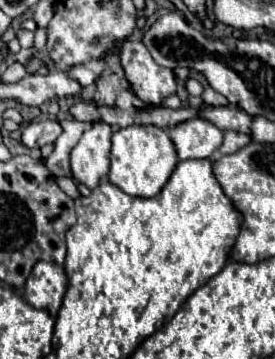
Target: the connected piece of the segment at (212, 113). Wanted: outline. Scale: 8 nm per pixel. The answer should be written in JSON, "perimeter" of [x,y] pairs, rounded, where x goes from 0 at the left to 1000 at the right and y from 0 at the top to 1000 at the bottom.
{"perimeter":[[[735,292],[735,320],[727,326],[771,337],[807,365],[844,359],[844,365],[880,365],[880,370],[909,376],[909,337],[916,337],[916,326],[895,309],[880,309],[880,304]]]}

